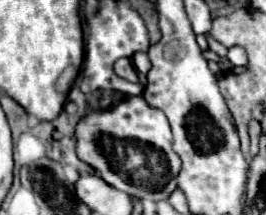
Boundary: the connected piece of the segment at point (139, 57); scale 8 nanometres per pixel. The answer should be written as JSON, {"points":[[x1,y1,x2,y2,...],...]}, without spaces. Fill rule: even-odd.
{"points":[[138,52,133,57,134,67,139,73,147,73,149,69,151,69,151,61,149,61,149,57,147,53]]}

